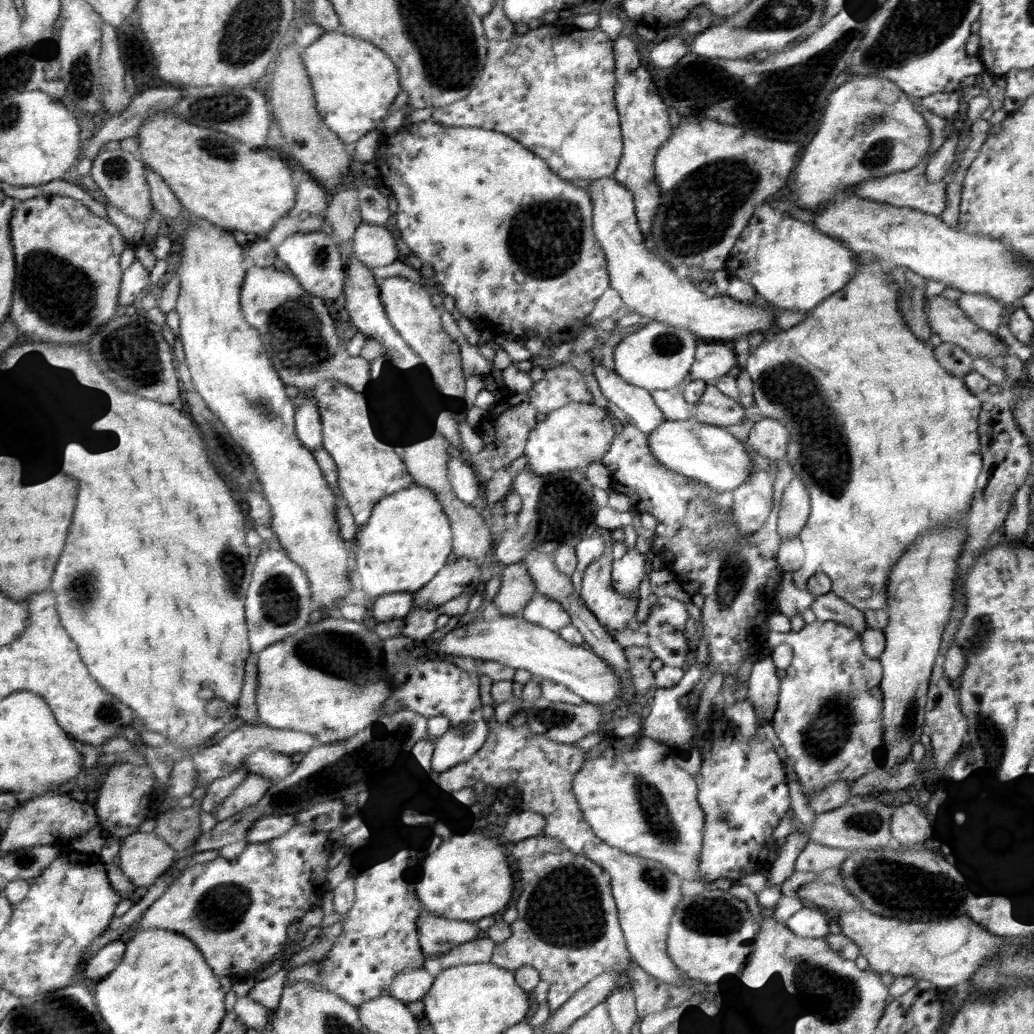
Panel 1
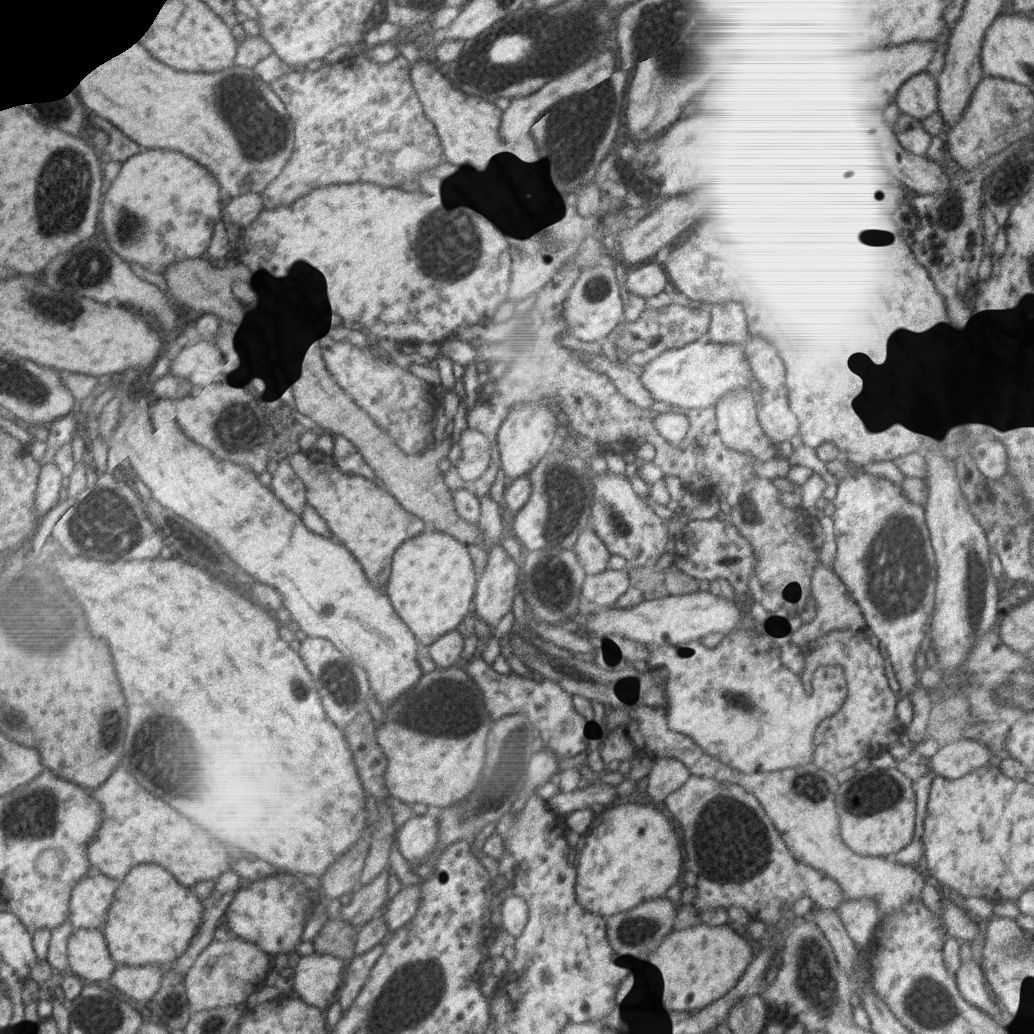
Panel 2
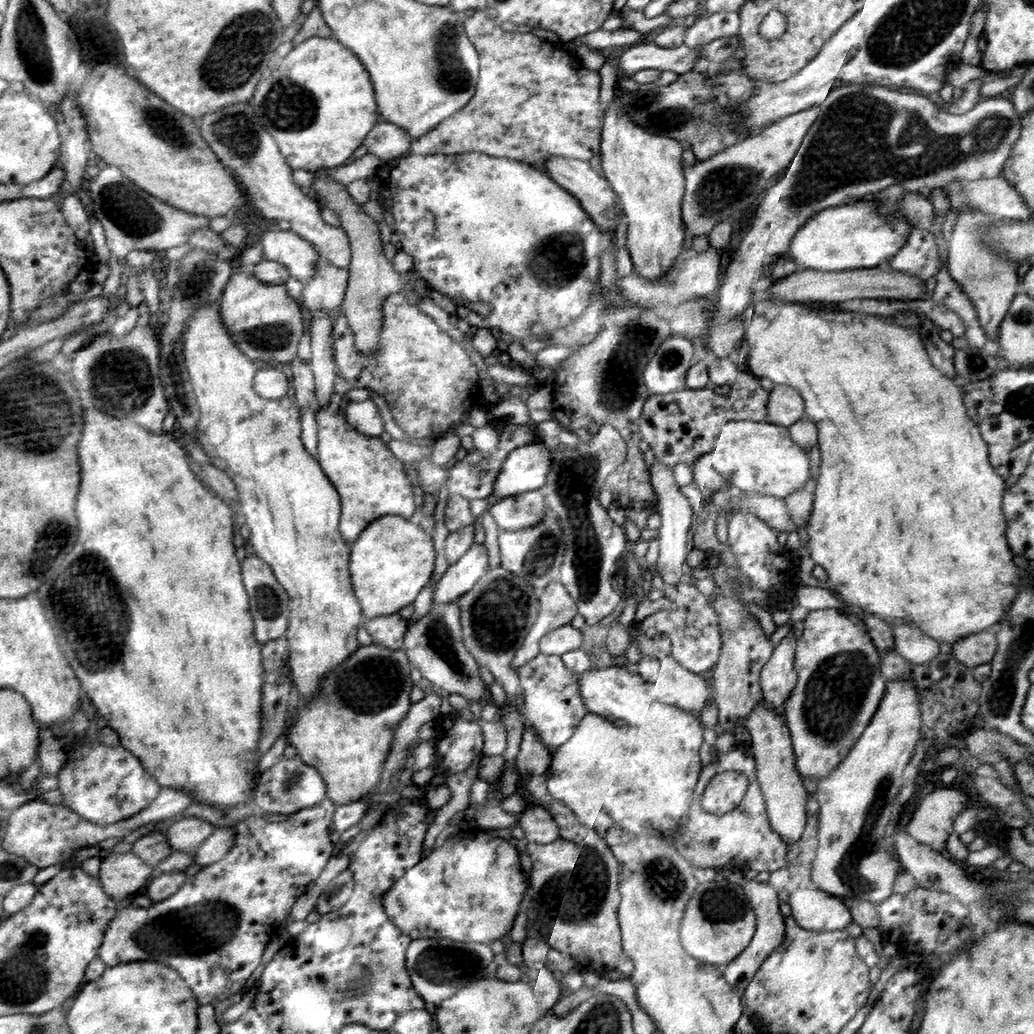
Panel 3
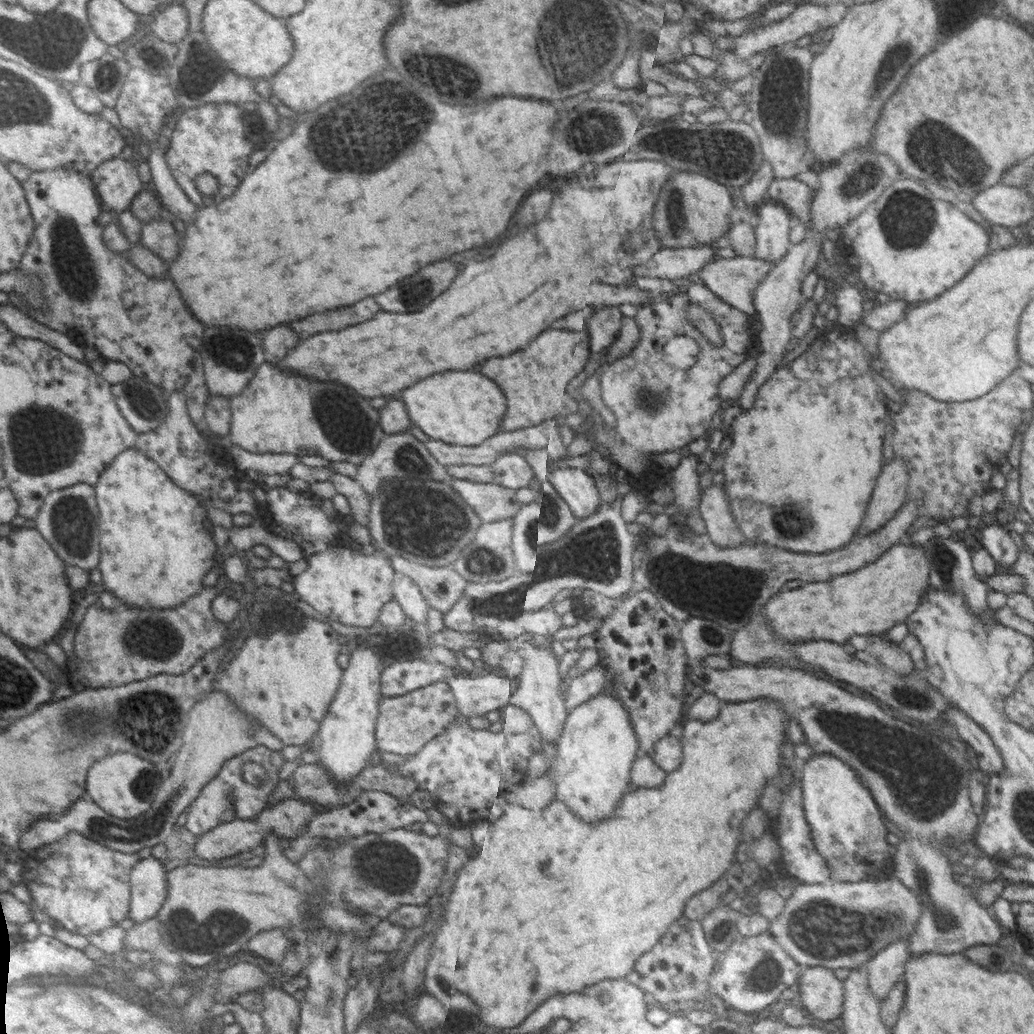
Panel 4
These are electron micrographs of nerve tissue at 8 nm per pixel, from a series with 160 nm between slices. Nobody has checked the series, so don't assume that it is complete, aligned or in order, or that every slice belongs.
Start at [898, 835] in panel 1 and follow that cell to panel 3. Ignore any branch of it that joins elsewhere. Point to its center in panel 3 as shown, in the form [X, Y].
[933, 823]

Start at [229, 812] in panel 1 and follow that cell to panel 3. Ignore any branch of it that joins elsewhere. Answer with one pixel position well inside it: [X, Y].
[189, 835]

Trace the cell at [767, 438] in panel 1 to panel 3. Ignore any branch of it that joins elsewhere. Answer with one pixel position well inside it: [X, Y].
[785, 407]

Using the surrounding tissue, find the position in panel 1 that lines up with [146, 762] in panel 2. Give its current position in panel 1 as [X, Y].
[67, 592]

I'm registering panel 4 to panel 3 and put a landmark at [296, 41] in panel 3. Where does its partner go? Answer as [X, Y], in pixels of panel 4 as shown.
[974, 219]

